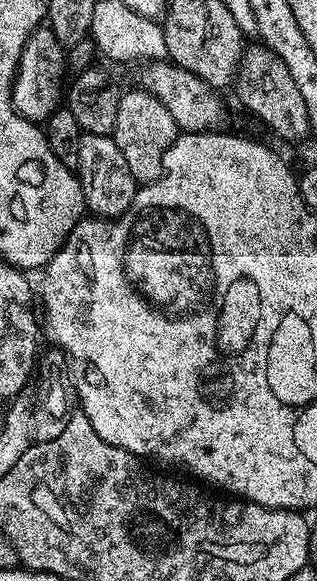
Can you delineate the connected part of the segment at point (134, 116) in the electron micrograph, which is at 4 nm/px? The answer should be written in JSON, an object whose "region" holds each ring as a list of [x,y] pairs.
{"region":[[[134,86],[130,92],[122,91],[112,138],[119,146],[119,151],[127,161],[127,166],[138,185],[151,184],[158,180],[163,172],[163,158],[178,135],[179,129],[175,118],[171,118],[167,106],[163,106],[159,98],[155,98],[140,86]]]}

